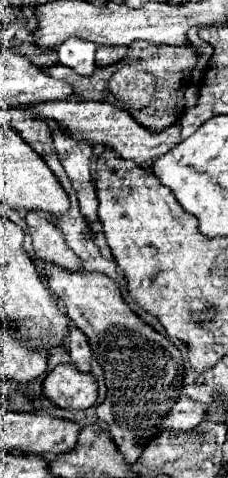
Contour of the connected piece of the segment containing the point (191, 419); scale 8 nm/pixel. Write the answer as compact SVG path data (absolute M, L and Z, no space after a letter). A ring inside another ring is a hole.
M181 396L173 410L165 418L163 430L191 430L193 426L201 424L205 420L205 404L191 400L189 396Z

